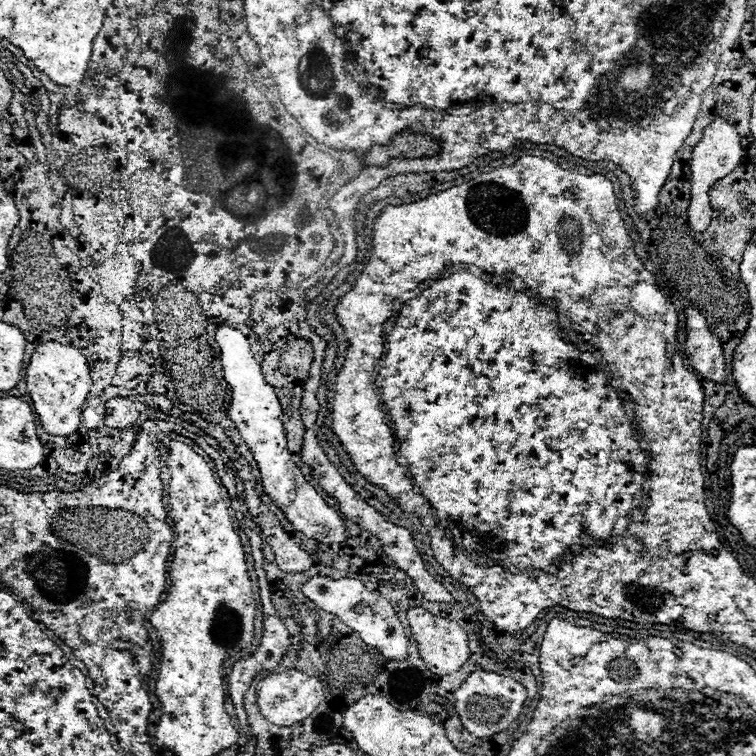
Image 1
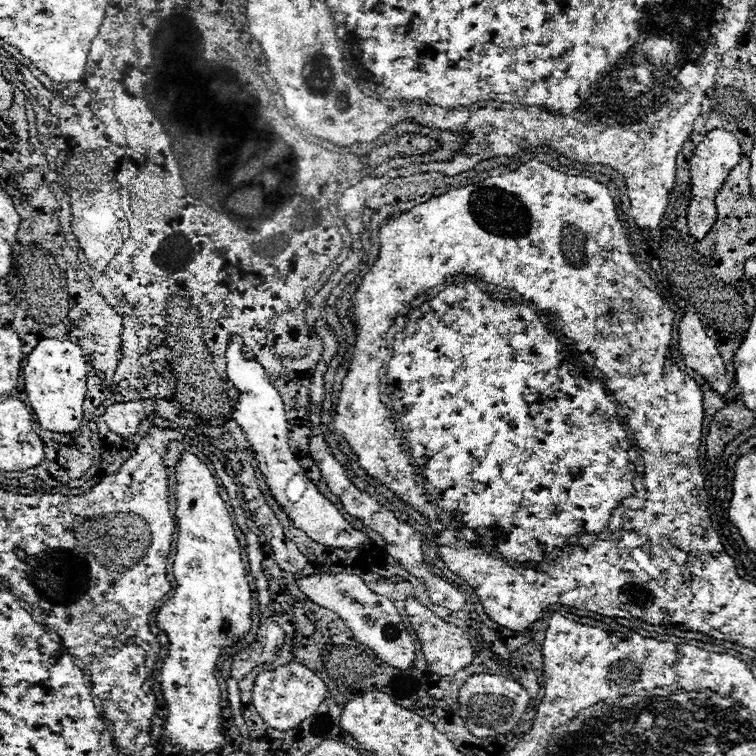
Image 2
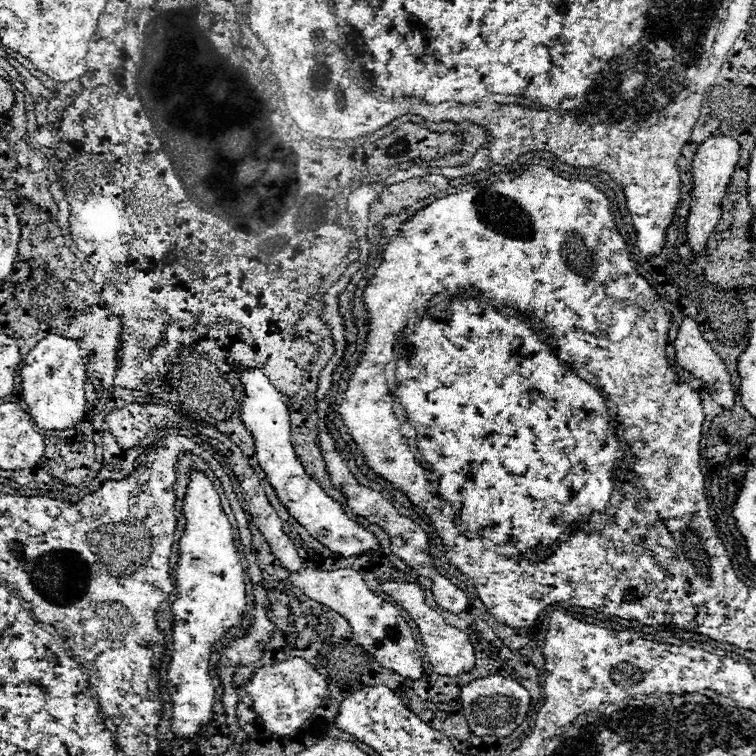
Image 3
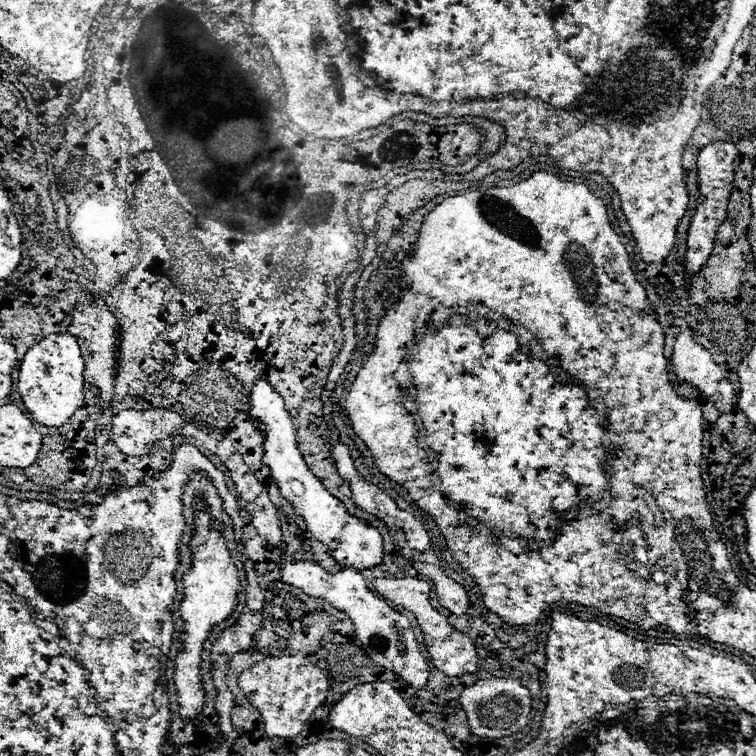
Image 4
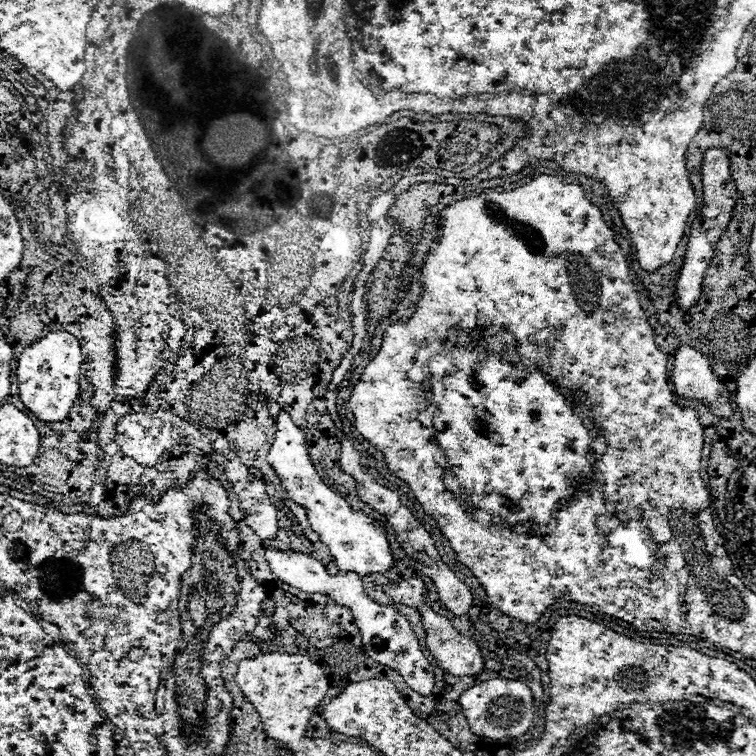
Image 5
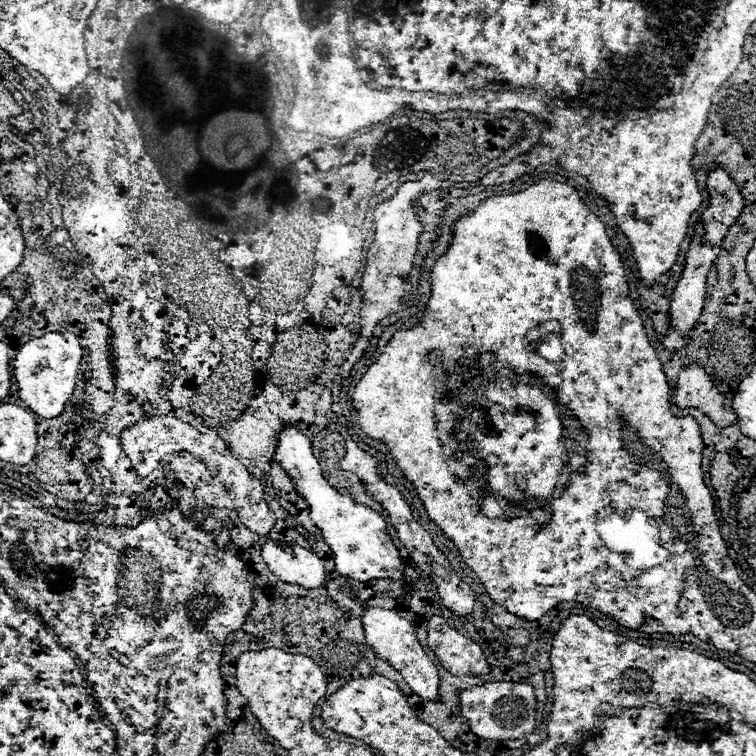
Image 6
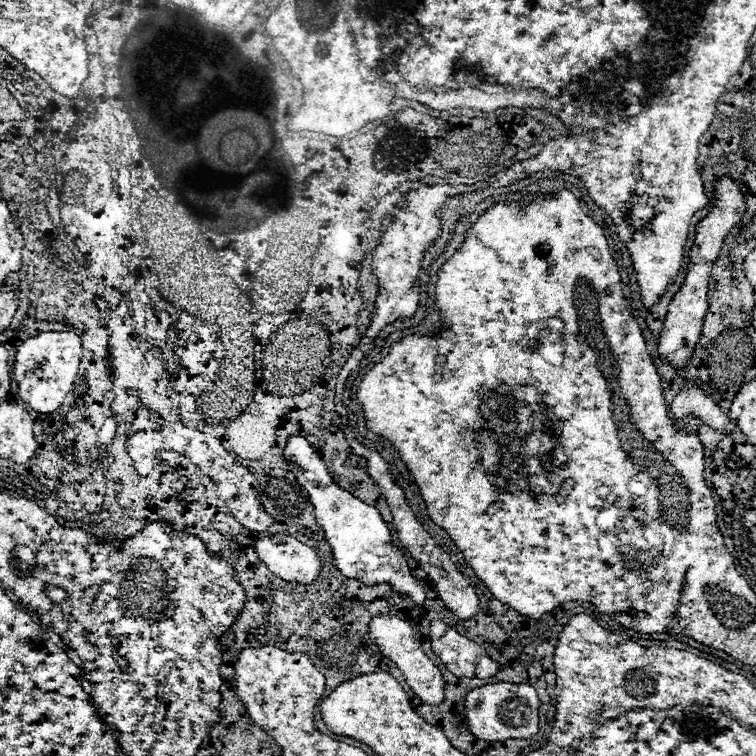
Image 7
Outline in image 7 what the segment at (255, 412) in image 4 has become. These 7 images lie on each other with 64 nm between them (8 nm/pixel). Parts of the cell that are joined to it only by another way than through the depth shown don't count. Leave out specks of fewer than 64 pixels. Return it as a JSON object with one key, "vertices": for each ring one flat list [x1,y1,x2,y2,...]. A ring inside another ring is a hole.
{"vertices":[[290,436,282,456,314,506,316,522,318,526,322,526,326,534,326,542,332,546,334,566,340,570,340,574,346,578,360,580,366,586,388,582,396,592,410,596,416,604,422,604,426,600,426,592,418,584,418,580,410,574,410,568,402,552,396,546,392,546,388,524,382,520,380,512,374,506,364,504,362,500,352,496,350,492,342,490,330,478,324,462,316,456,312,444,306,438]]}

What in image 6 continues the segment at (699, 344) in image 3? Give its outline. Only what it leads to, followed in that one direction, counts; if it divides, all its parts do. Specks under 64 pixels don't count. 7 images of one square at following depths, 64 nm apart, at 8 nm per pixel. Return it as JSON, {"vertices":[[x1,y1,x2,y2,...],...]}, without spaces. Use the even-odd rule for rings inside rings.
{"vertices":[[694,362,678,374,674,394,674,404,678,408,700,408,718,428,724,428,736,420,736,414,726,406,724,400,726,396,714,386,700,364]]}

